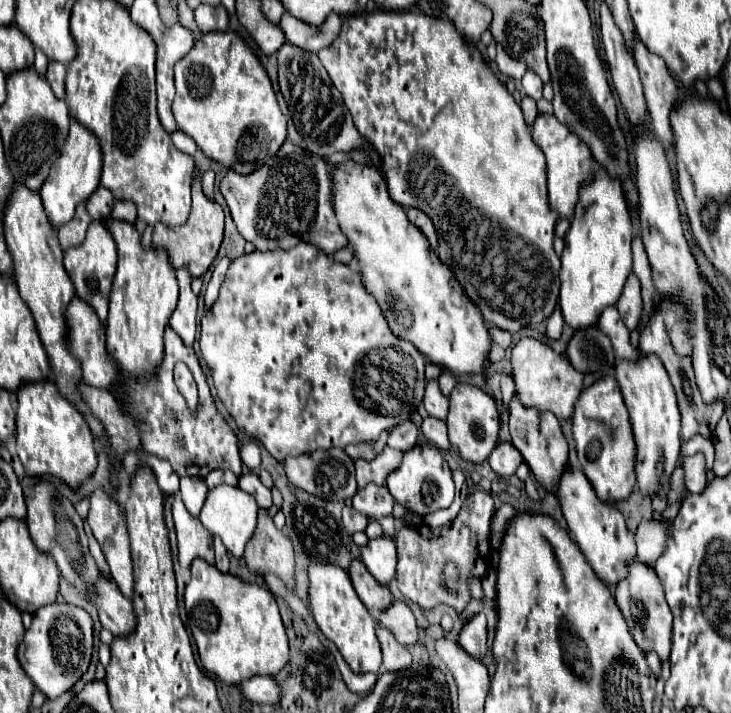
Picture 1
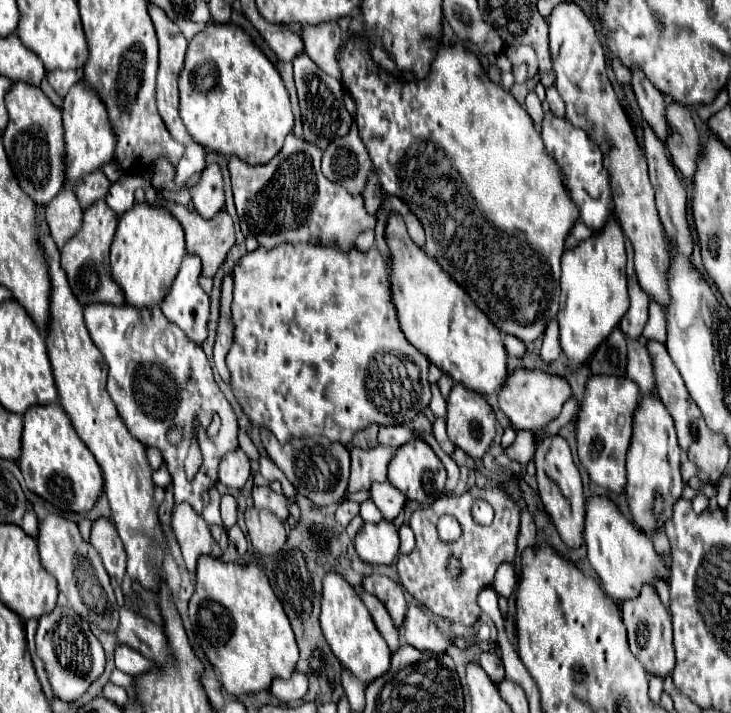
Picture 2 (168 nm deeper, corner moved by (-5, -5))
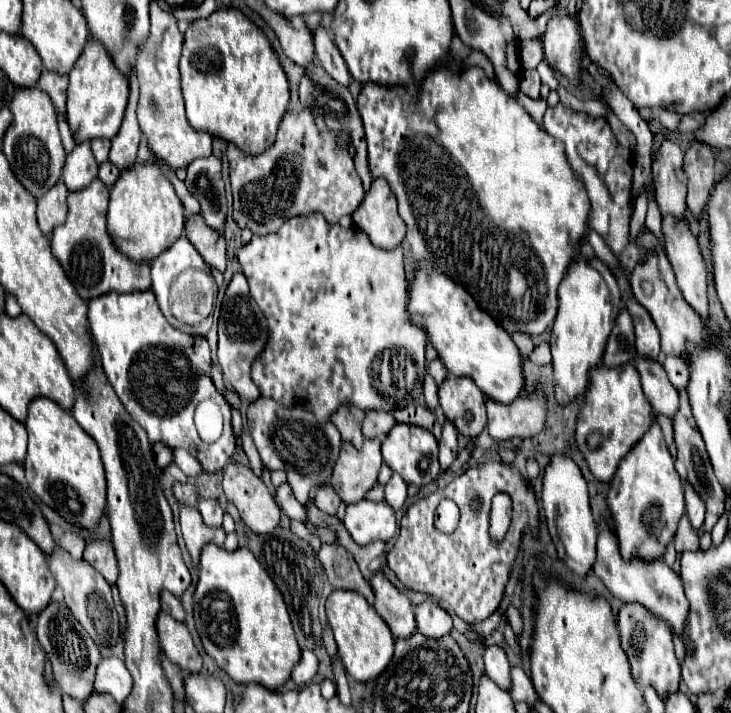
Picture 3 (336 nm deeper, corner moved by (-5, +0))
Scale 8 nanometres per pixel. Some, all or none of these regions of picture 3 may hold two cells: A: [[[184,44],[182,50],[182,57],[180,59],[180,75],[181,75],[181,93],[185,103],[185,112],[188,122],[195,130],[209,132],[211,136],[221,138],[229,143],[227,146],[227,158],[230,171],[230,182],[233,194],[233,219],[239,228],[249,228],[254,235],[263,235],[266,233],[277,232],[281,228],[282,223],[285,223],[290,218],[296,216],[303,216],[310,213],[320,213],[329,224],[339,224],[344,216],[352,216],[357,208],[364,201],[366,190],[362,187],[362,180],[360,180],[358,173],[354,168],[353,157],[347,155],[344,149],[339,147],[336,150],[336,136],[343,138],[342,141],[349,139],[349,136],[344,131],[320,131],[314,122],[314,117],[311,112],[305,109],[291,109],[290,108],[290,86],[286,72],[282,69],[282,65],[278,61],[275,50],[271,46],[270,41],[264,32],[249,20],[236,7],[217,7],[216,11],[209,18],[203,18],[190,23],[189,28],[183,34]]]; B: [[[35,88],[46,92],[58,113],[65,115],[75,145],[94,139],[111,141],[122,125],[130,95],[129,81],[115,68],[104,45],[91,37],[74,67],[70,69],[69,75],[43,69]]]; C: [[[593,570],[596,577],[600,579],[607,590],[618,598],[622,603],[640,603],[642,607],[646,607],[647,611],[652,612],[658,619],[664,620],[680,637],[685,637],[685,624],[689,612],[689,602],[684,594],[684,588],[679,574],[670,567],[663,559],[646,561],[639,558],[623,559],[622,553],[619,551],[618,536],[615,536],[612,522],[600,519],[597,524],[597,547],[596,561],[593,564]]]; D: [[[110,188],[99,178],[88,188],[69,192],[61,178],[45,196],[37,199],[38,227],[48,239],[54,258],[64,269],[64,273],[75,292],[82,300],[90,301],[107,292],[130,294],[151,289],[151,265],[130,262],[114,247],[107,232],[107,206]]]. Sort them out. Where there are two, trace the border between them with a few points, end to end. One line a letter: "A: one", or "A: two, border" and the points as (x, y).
A: two, border (289, 107), (281, 119), (274, 140), (261, 153), (250, 155), (234, 143), (229, 143)
B: two, border (69, 75), (66, 89), (65, 114)
C: one
D: two, border (69, 192), (67, 194), (65, 220), (52, 231), (51, 238)

